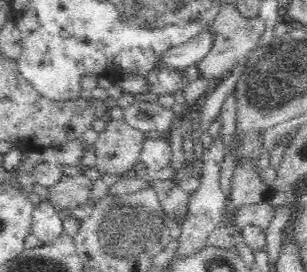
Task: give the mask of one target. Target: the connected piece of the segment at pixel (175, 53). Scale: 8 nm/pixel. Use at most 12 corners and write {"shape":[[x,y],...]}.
{"shape":[[206,28],[192,41],[165,49],[153,63],[157,74],[183,72],[211,49]]}

